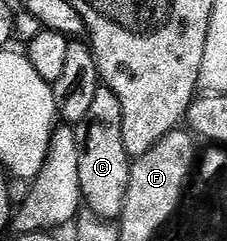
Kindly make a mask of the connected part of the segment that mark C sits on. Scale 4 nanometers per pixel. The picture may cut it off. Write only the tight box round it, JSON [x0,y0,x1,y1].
[78,86,132,221]

